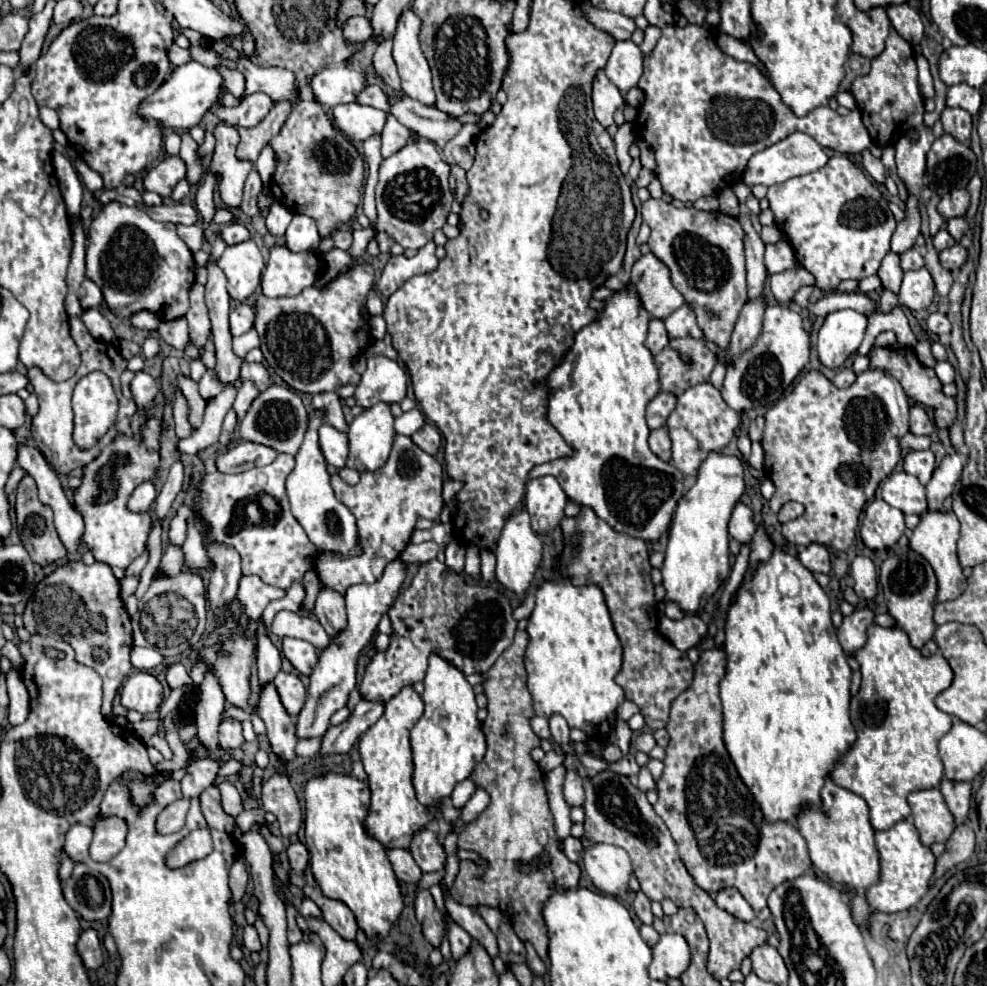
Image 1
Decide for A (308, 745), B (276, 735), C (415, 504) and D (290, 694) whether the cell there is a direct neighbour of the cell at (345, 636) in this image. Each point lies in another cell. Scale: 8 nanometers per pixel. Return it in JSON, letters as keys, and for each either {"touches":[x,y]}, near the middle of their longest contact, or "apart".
{"A":{"touches":[309,737]},"B":{"touches":[294,729]},"C":{"touches":[371,583]},"D":{"touches":[303,704]}}

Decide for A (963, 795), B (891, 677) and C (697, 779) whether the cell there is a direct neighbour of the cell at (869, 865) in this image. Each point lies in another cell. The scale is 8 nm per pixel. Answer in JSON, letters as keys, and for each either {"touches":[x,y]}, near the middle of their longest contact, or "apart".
{"A":"apart","B":{"touches":[857,795]},"C":{"touches":[805,843]}}

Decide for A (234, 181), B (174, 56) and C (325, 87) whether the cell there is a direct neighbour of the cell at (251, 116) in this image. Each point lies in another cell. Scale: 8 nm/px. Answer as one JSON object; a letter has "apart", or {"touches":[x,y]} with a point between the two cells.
{"A":{"touches":[228,124]},"B":"apart","C":"apart"}

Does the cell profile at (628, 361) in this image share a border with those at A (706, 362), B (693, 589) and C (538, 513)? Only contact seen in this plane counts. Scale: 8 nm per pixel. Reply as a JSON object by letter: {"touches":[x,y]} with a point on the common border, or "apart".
{"A":{"touches":[657,372]},"B":{"touches":[675,510]},"C":{"touches":[555,479]}}

